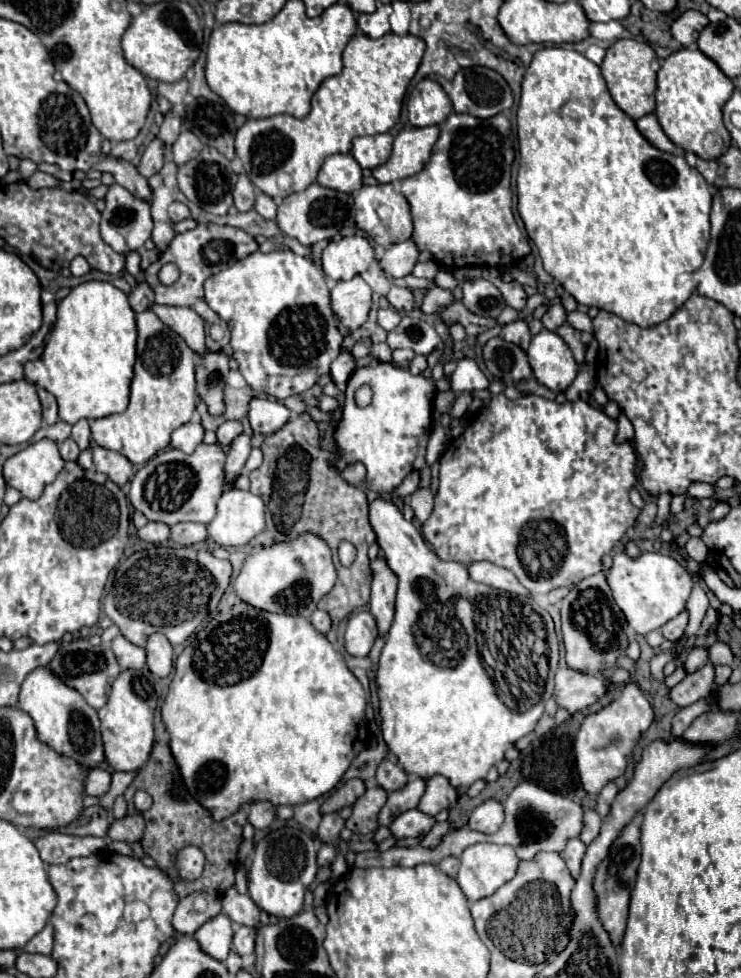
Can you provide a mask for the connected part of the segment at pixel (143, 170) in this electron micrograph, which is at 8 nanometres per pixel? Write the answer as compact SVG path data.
M155 137L147 145L147 149L145 149L145 153L143 153L141 163L139 163L137 169L139 169L139 173L143 177L149 179L151 175L155 175L155 173L161 171L163 163L165 163L165 145L163 145L163 141L159 141L159 137Z

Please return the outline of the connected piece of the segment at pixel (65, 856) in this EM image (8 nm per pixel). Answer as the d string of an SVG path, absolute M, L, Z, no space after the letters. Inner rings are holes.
M51 831L35 839L35 845L45 863L67 863L73 857L95 855L99 849L107 847L107 841L101 837L77 837Z

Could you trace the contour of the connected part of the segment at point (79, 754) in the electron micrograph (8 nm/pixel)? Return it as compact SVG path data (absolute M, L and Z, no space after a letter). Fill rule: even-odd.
M49 665L35 669L23 681L19 693L19 707L33 717L39 739L49 747L53 747L55 751L59 751L61 755L73 757L89 767L97 767L105 759L97 711L91 709L87 701L83 701L81 693L75 693L75 689L63 685L63 681L59 681L59 677L51 673Z

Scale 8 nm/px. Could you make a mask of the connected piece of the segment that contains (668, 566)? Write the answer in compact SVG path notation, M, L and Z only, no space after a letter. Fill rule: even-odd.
M627 553L615 555L607 581L611 585L615 603L625 613L629 627L639 635L661 629L669 619L677 617L685 609L685 601L693 587L693 579L687 569L673 557L661 553L643 553L635 559Z

